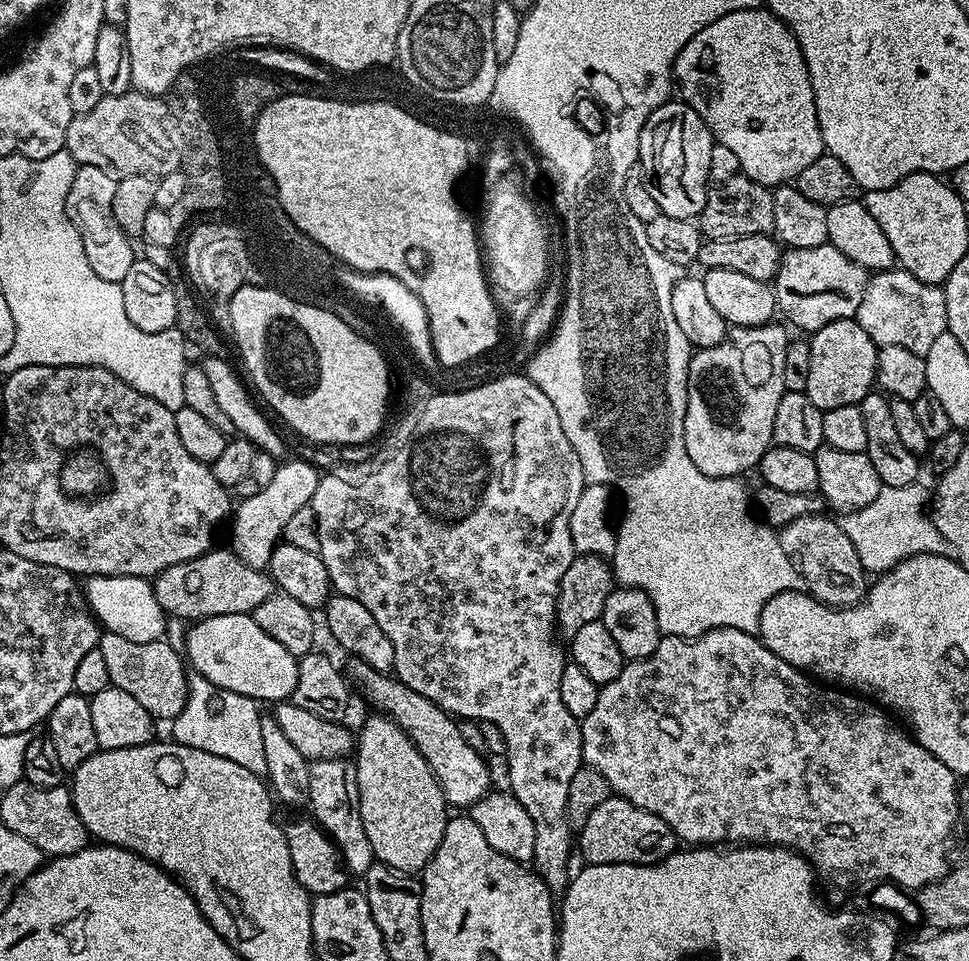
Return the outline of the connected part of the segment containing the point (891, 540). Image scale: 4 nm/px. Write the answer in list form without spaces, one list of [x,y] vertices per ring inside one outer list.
[[[917,482],[910,486],[883,486],[878,498],[870,502],[862,513],[864,532],[876,539],[877,573],[889,572],[906,558],[918,554],[949,555],[950,549],[946,538],[938,534],[938,526],[934,526],[930,512],[930,492],[923,488],[923,483]]]

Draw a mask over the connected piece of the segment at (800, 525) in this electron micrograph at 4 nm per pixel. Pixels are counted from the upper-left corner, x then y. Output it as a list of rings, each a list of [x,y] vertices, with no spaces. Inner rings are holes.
[[[813,514],[794,518],[785,528],[779,529],[778,535],[782,542],[782,550],[786,550],[786,558],[798,570],[801,581],[810,589],[811,595],[823,604],[828,604],[832,608],[852,608],[855,604],[860,603],[868,594],[870,579],[864,573],[864,564],[860,561],[860,552],[856,549],[854,541],[848,537],[848,532],[840,524],[835,524],[831,520],[833,517],[828,514]]]

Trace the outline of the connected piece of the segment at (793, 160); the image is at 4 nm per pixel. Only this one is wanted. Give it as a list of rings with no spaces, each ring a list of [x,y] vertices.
[[[767,7],[734,10],[698,30],[676,56],[672,74],[679,99],[706,122],[715,143],[734,150],[741,173],[754,182],[765,186],[787,185],[824,152],[814,90],[804,55],[794,34]]]

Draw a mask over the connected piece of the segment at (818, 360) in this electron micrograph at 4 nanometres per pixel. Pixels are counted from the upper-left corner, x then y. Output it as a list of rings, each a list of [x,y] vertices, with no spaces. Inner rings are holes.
[[[855,318],[850,320],[835,320],[822,326],[810,336],[810,379],[806,381],[806,392],[810,402],[818,406],[821,412],[834,410],[834,406],[850,406],[862,402],[868,392],[873,391],[876,384],[876,353],[878,345],[872,341],[870,334],[858,326]]]

